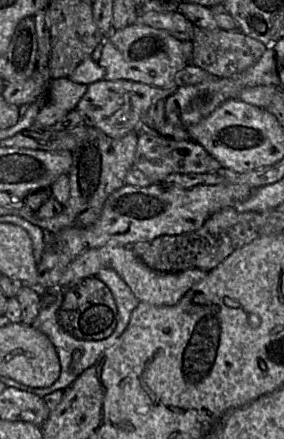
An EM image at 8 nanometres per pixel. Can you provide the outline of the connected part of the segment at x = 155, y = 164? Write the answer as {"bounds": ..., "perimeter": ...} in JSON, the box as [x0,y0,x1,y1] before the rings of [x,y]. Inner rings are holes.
{"bounds":[134,130,221,183],"perimeter":[[[153,130],[139,131],[134,166],[140,169],[152,183],[165,182],[171,174],[209,173],[218,170],[221,164],[195,141],[179,141],[165,137]]]}

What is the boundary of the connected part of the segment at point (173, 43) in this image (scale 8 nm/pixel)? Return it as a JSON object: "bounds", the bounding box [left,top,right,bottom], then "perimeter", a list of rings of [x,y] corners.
{"bounds":[97,22,187,88],"perimeter":[[[137,22],[112,30],[101,44],[97,62],[104,69],[106,80],[131,80],[157,88],[172,86],[176,74],[187,64],[180,40],[165,30]]]}

